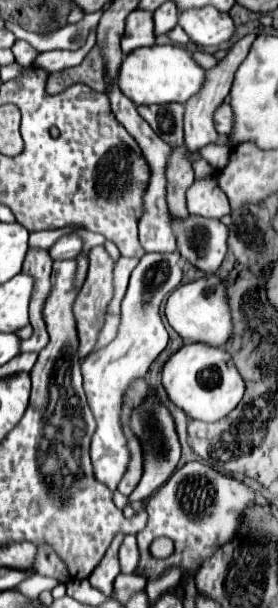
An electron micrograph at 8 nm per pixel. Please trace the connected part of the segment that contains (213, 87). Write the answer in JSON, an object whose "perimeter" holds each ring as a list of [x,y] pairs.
{"perimeter":[[[247,34],[245,38],[241,38],[241,40],[229,50],[229,54],[227,54],[215,68],[207,70],[207,80],[205,80],[205,84],[203,84],[203,90],[201,90],[199,94],[195,94],[195,96],[187,102],[187,108],[185,108],[185,148],[187,148],[189,152],[195,152],[195,150],[199,150],[199,148],[203,148],[203,146],[207,146],[207,144],[217,142],[219,134],[217,134],[217,130],[215,130],[215,120],[213,120],[215,110],[223,104],[225,96],[229,94],[229,90],[231,90],[231,86],[233,86],[235,72],[237,72],[239,64],[245,60],[245,56],[247,56],[247,52],[249,52],[253,40],[255,40],[255,34]]]}

